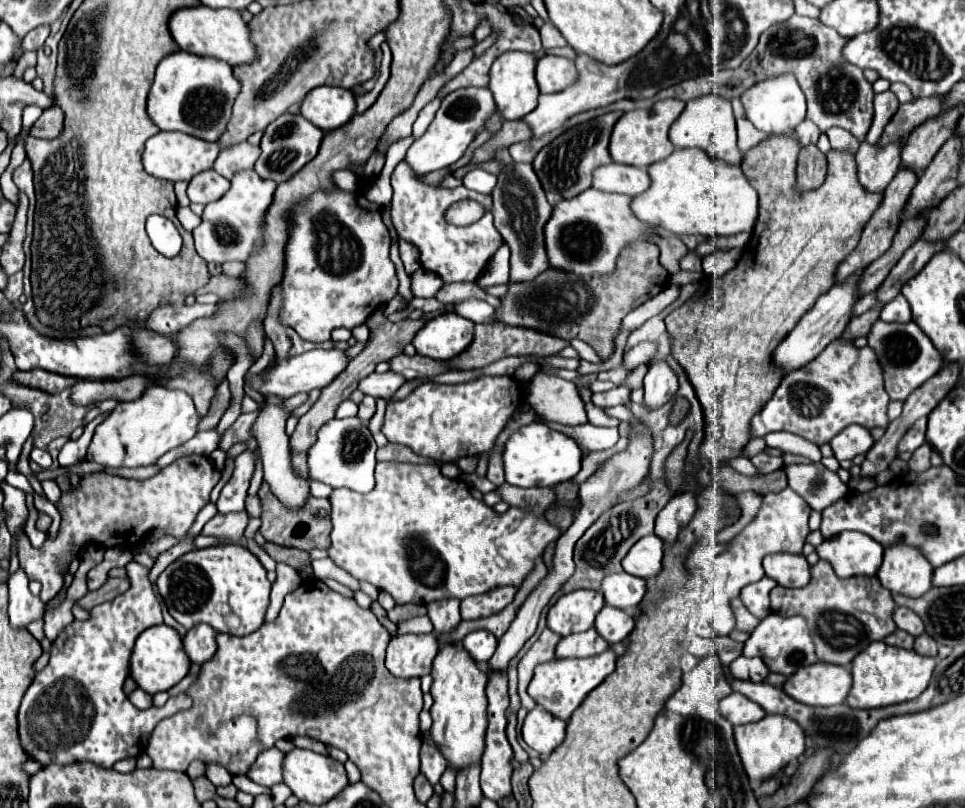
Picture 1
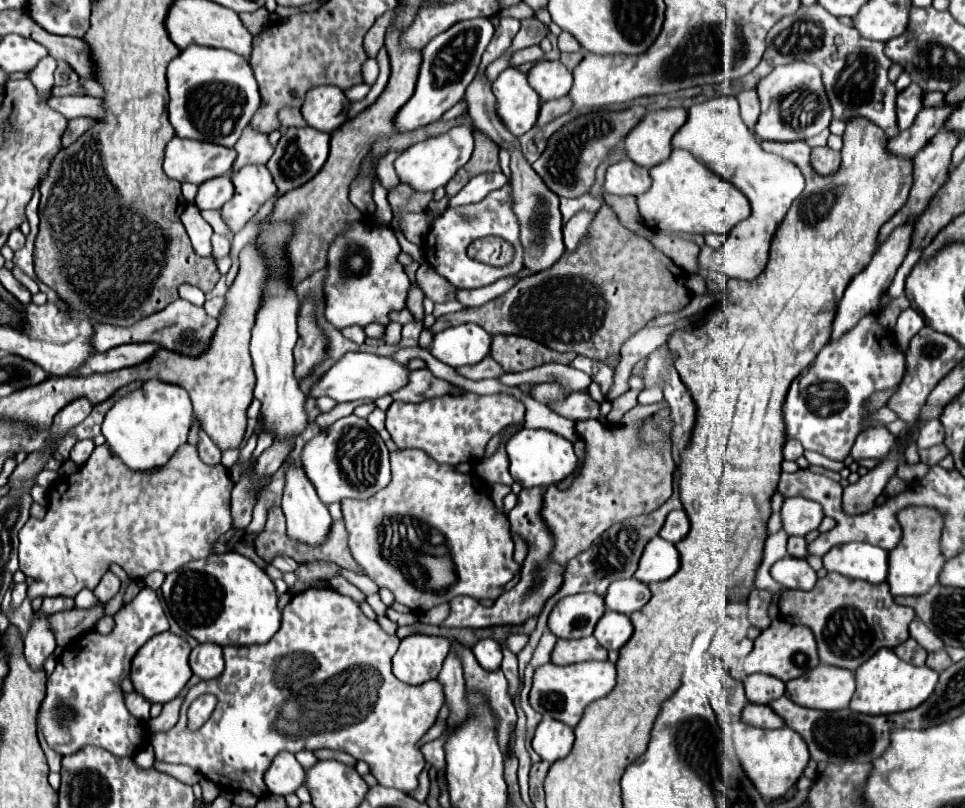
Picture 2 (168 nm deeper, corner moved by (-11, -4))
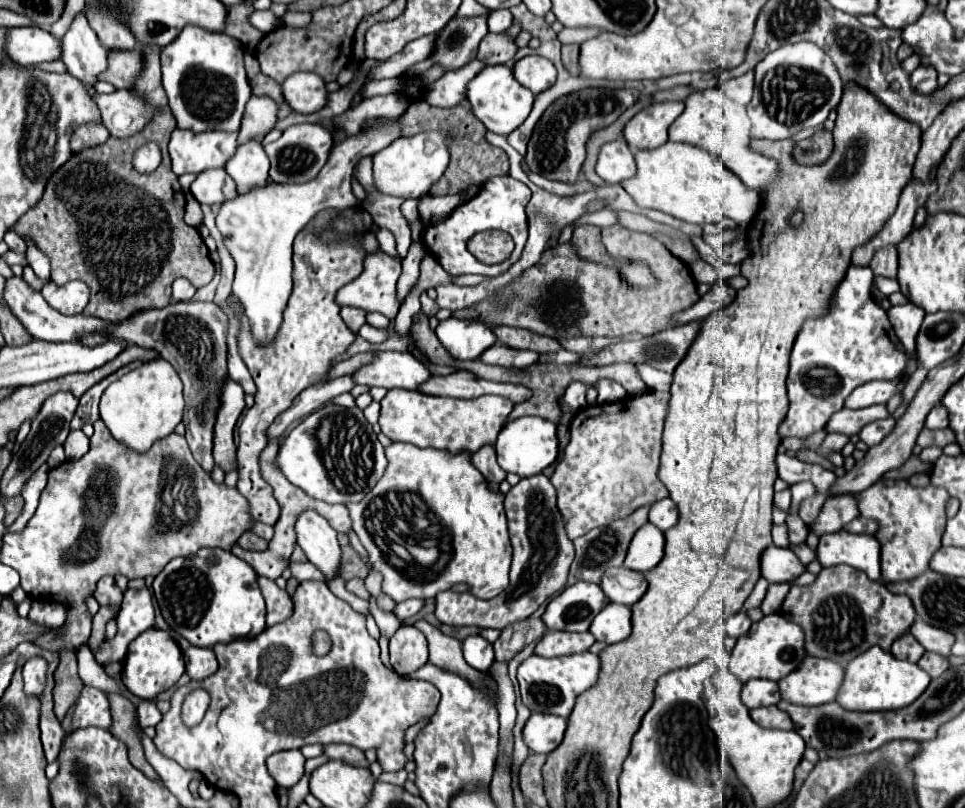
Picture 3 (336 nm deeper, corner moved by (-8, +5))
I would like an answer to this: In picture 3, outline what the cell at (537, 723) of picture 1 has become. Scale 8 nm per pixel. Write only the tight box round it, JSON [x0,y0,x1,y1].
[523,713,567,753]

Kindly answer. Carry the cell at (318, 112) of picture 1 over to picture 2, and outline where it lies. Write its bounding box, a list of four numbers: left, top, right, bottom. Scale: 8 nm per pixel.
[302,86,350,132]

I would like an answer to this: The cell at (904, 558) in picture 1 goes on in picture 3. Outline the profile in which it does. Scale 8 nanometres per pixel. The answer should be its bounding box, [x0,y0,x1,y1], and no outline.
[855,477,949,583]

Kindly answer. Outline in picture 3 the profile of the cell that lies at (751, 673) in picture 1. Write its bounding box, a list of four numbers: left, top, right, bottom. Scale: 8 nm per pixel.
[741,679,781,709]

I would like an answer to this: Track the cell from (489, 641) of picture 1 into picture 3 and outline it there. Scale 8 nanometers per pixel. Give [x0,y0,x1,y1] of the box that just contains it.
[463,635,495,673]

